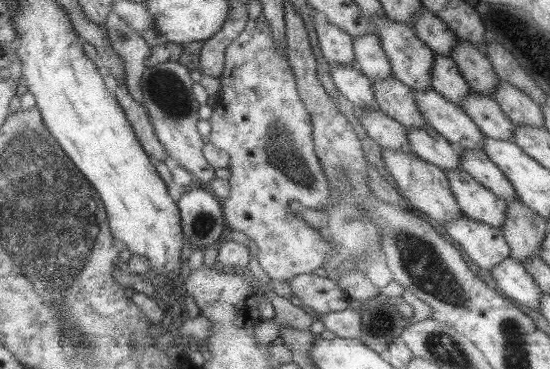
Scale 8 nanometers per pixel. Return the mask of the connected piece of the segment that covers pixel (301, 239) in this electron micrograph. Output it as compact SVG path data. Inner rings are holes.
M259 17L256 19L247 19L243 31L241 31L240 35L237 35L237 37L229 43L227 49L225 49L224 61L223 72L218 76L221 92L216 103L212 107L213 115L208 119L211 129L209 130L207 139L209 144L221 149L221 151L225 151L225 154L229 155L229 165L227 168L230 173L228 178L230 192L228 197L221 203L225 225L228 226L229 229L233 229L233 231L241 231L243 235L246 235L248 239L257 246L257 263L259 263L260 268L270 279L285 281L287 278L293 279L293 277L299 274L311 274L315 268L320 267L321 263L324 262L325 256L333 254L334 249L332 249L332 243L325 241L314 227L311 227L307 222L299 219L290 210L291 203L299 202L302 206L311 209L319 209L330 202L330 195L326 177L324 176L321 164L319 164L317 155L314 151L311 118L297 93L295 75L293 75L294 71L291 69L289 62L286 61L283 51L277 51L277 49L273 47L271 29L269 29L269 25L265 23L265 20L261 21Z

